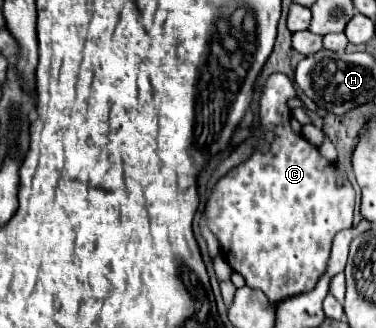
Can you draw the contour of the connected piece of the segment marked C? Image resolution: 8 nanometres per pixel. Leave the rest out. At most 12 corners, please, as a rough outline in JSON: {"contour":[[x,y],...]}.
{"contour":[[271,75],[259,145],[205,209],[273,303],[313,289],[353,187],[289,125]]}

